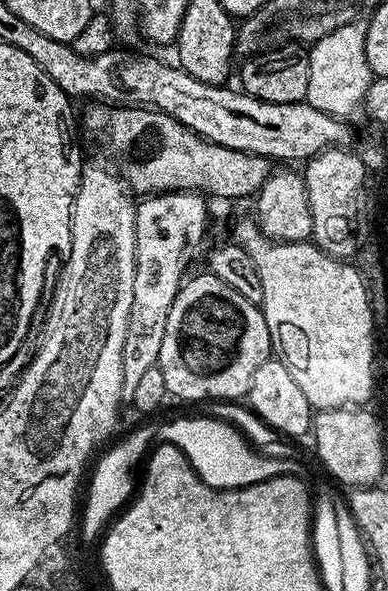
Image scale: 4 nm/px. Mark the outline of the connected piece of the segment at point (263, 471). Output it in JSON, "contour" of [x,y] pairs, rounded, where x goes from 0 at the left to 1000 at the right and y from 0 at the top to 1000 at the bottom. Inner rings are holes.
{"contour":[[[541,702],[469,706],[423,716],[412,726],[405,724],[402,739],[410,748],[436,750],[472,765],[513,809],[546,826],[608,829],[709,810],[719,804],[755,804],[763,809],[789,804],[789,790],[768,775],[688,773],[670,768],[603,719]]]}

